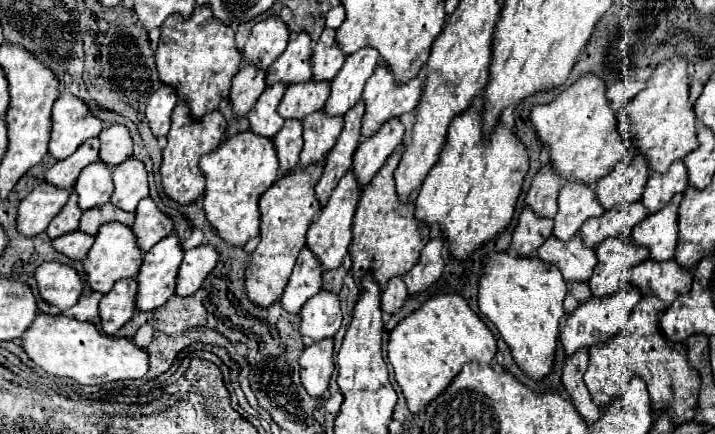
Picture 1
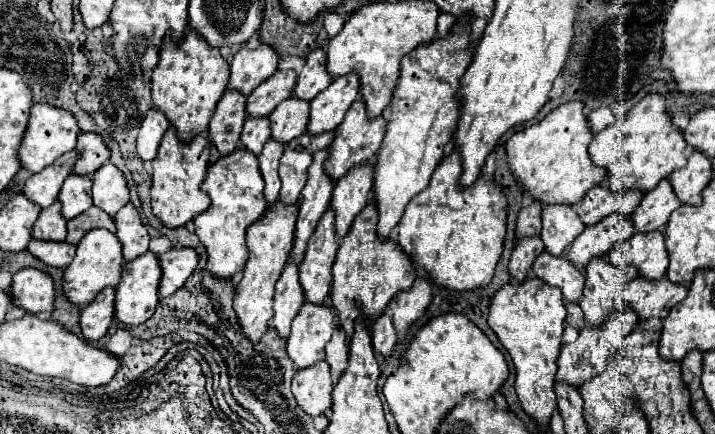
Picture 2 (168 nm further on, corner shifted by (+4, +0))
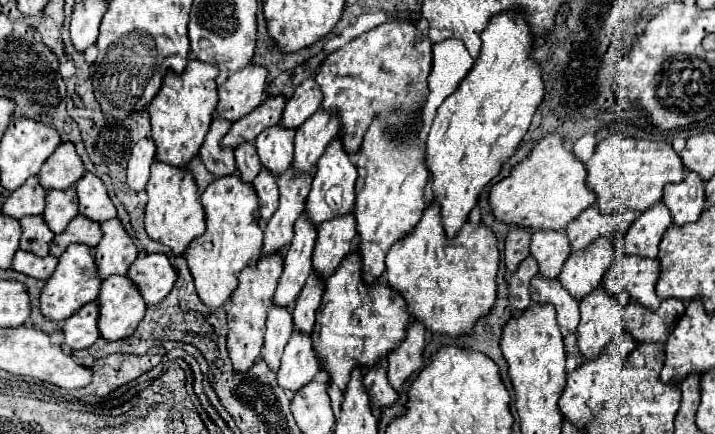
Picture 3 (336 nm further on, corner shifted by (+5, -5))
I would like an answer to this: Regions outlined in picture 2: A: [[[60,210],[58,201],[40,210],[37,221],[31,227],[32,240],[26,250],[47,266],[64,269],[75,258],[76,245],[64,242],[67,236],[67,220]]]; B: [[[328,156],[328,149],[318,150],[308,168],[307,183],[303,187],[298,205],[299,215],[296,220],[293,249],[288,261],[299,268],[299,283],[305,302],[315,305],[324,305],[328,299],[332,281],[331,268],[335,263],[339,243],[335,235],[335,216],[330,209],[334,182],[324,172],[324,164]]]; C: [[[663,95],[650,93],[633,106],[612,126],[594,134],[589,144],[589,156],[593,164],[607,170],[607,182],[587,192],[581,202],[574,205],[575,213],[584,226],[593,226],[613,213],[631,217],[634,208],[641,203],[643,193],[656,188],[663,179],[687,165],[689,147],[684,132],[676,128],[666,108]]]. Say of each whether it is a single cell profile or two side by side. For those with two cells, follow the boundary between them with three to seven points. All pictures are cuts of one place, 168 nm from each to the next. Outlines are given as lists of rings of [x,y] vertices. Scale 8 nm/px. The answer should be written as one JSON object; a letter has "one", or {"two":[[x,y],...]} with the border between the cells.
{"A":{"two":[[32,239],[48,240],[63,242]]},"B":{"two":[[329,209],[322,214],[315,225],[315,229],[307,241],[303,259],[298,266]]},"C":{"two":[[608,182],[609,187],[615,192],[634,188],[642,193]]}}

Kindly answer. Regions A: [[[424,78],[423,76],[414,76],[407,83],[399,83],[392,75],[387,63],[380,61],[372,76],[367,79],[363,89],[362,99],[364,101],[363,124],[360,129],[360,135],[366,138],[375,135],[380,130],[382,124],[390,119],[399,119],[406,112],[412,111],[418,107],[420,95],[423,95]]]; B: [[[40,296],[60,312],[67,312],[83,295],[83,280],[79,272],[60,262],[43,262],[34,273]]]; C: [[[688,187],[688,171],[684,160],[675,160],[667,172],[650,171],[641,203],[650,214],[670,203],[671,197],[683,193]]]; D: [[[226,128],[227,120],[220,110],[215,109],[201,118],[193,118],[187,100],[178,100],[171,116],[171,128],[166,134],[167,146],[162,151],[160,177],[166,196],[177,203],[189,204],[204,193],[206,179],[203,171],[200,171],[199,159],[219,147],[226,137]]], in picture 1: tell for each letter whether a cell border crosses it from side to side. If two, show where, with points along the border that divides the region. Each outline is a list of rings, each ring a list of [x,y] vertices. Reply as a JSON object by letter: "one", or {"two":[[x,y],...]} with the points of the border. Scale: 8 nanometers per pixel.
{"A":"one","B":"one","C":"one","D":"one"}

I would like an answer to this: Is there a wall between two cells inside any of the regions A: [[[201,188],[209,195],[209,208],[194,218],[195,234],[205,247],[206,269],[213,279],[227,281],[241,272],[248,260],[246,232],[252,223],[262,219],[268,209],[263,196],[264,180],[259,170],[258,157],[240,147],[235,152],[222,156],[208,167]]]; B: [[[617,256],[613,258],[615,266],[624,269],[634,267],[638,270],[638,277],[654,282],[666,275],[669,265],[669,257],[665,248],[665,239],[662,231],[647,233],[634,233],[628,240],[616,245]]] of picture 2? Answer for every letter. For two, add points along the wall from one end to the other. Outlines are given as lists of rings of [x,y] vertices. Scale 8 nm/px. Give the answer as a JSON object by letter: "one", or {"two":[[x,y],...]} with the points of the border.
{"A":"one","B":"one"}

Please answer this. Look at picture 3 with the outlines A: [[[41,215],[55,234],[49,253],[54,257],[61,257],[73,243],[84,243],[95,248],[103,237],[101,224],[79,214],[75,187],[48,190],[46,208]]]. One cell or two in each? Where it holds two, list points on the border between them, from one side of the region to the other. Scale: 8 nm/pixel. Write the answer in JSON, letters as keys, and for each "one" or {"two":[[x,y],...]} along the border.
{"A":{"two":[[78,214],[68,222],[61,232],[55,234]]}}

